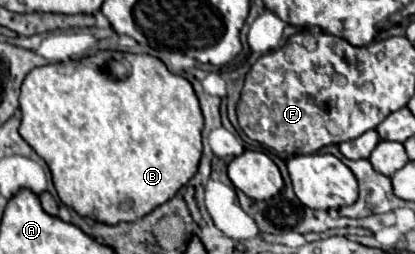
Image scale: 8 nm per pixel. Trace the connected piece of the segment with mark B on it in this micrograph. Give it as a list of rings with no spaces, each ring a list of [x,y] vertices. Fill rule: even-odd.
[[[140,56],[138,60],[134,60],[132,72],[126,80],[112,80],[108,78],[98,66],[90,66],[94,64],[90,58],[82,58],[78,62],[58,62],[58,64],[46,64],[40,68],[34,68],[26,80],[22,82],[22,92],[20,92],[20,112],[22,112],[22,124],[20,124],[20,136],[34,148],[34,152],[48,164],[50,172],[52,172],[52,182],[56,186],[56,192],[60,196],[60,200],[74,208],[80,216],[102,222],[102,224],[118,224],[118,222],[134,222],[142,216],[146,216],[148,212],[152,212],[156,206],[164,204],[166,200],[170,200],[198,170],[198,162],[202,156],[202,140],[200,140],[200,132],[202,132],[202,112],[200,112],[200,104],[198,98],[194,96],[194,88],[190,86],[190,82],[182,76],[176,76],[172,72],[168,72],[168,68],[164,66],[162,60],[154,58],[154,56]]]

